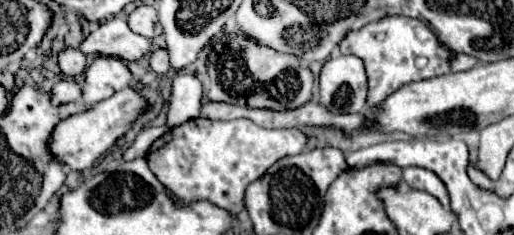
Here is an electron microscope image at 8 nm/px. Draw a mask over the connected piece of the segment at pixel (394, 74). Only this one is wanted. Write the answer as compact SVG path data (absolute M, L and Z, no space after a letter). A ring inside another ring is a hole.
M385 17L375 25L367 25L359 31L349 33L341 41L341 53L355 55L365 63L369 79L369 95L367 95L369 109L377 109L391 93L395 93L399 87L407 83L449 73L453 57L453 51L445 43L441 43L427 29L427 25L411 17Z

